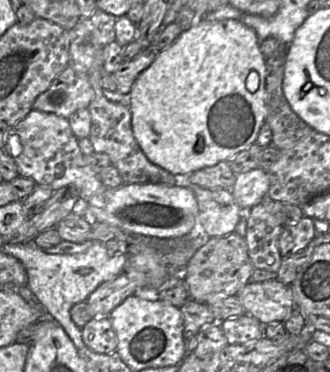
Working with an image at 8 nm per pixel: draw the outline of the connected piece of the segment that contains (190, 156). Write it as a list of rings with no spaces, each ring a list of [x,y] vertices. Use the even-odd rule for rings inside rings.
[[[197,19],[139,74],[127,96],[127,104],[133,135],[153,164],[174,175],[189,175],[221,161],[229,161],[256,143],[267,116],[266,58],[260,51],[255,30],[234,19]]]

